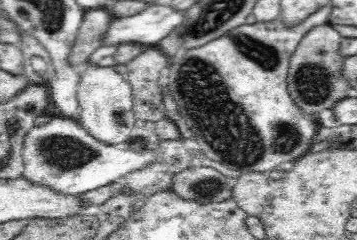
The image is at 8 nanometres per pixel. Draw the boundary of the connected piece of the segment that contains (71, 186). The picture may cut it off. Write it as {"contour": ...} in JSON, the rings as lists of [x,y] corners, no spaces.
{"contour":[[[56,117],[43,126],[35,126],[23,138],[21,156],[25,179],[73,196],[121,181],[129,172],[162,160],[159,150],[133,151],[128,145],[108,145],[90,136],[76,119]]]}

